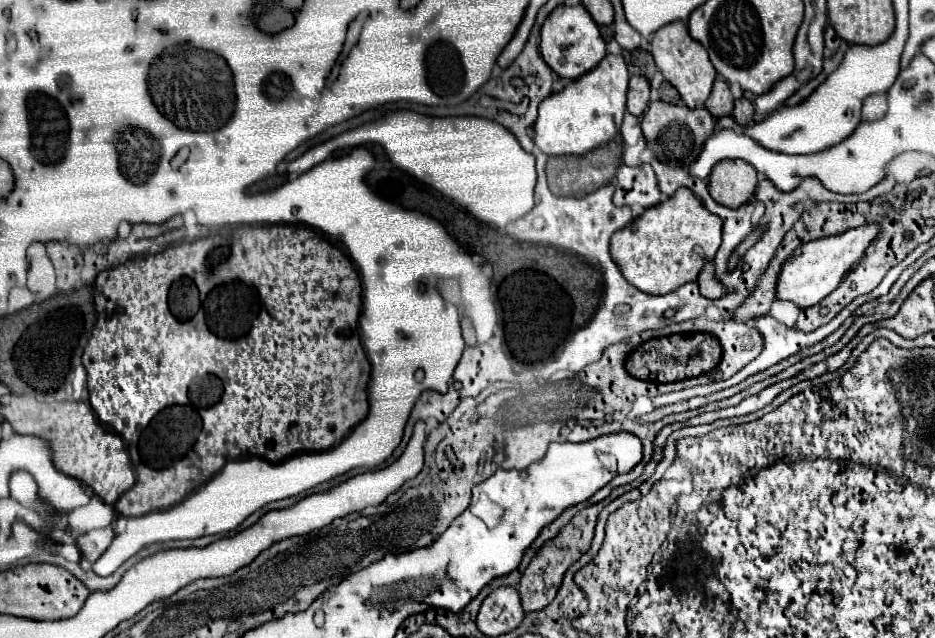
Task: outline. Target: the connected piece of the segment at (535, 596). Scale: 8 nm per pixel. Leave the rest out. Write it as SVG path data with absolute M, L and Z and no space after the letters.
M616 487L604 501L594 503L594 505L588 505L586 509L578 511L578 513L570 519L570 523L566 523L566 525L560 529L560 533L558 533L554 539L546 541L546 543L540 547L540 551L538 551L536 557L530 561L528 569L526 569L524 575L522 575L522 581L520 581L520 585L518 585L520 599L522 599L522 607L524 607L526 613L544 609L544 607L556 597L556 593L558 593L558 589L560 589L560 583L562 583L562 577L564 577L564 573L568 571L568 567L570 567L574 561L578 561L580 555L584 555L584 553L590 549L598 513L602 511L604 505L608 505L612 499L616 499L618 495L622 495L626 489L628 489L628 487Z

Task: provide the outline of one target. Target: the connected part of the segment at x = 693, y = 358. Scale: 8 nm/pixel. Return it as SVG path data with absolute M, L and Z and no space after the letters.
M696 333L696 335L672 335L672 337L660 337L640 343L626 359L626 371L642 381L654 381L654 383L672 383L682 381L688 377L698 377L702 373L708 373L716 367L720 361L720 345L712 335Z

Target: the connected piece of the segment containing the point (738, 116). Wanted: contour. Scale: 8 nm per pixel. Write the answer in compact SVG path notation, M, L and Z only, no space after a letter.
M746 97L736 99L732 115L734 115L734 119L736 119L738 125L742 125L742 127L748 125L752 121L752 117L754 117L754 105L752 105L752 101L748 101Z

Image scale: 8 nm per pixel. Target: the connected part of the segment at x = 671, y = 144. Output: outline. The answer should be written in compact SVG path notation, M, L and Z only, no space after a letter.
M658 99L648 105L648 111L644 111L640 125L646 139L646 147L656 155L658 161L672 167L688 167L698 157L706 137L714 131L716 119L710 115L706 107L688 109L688 107L670 105Z

